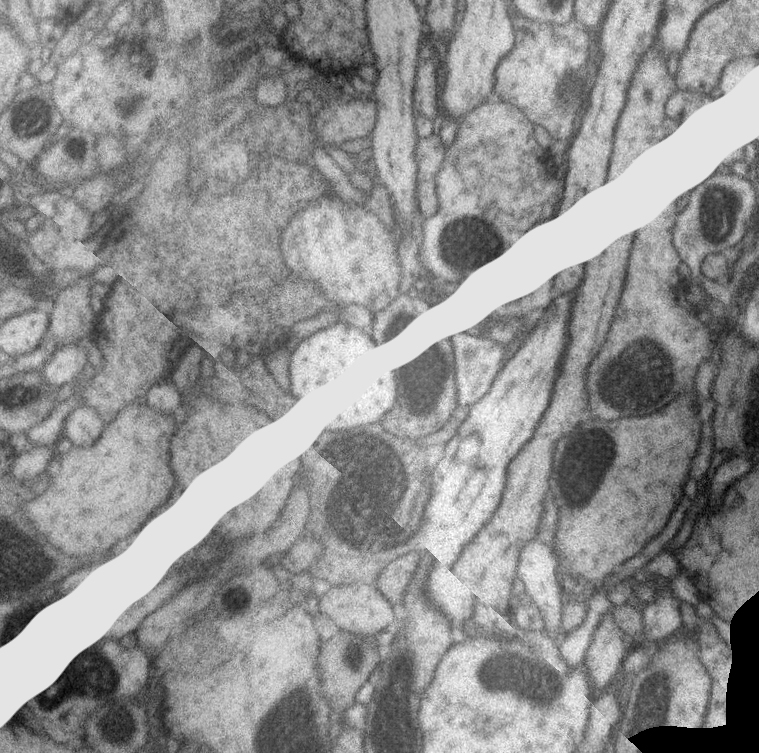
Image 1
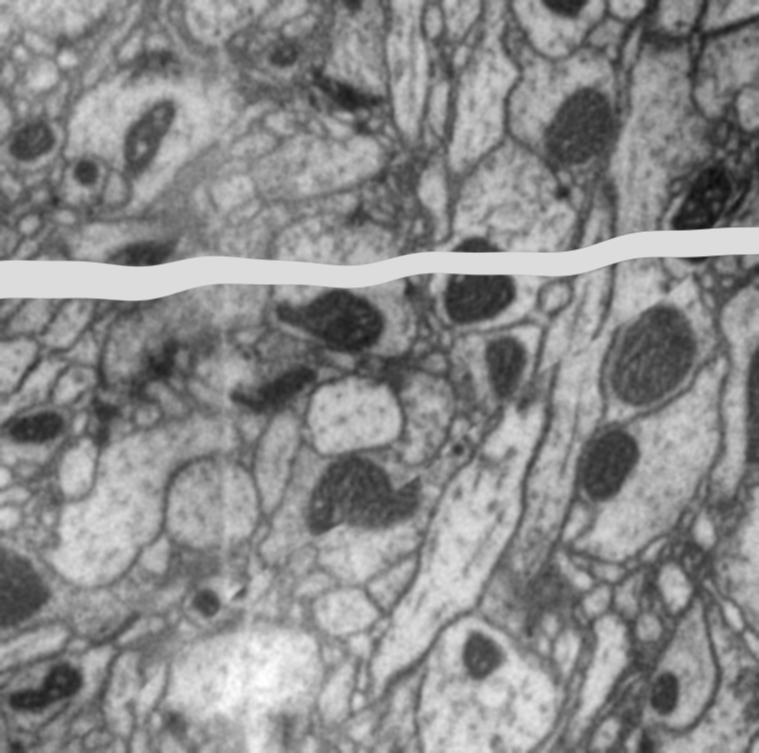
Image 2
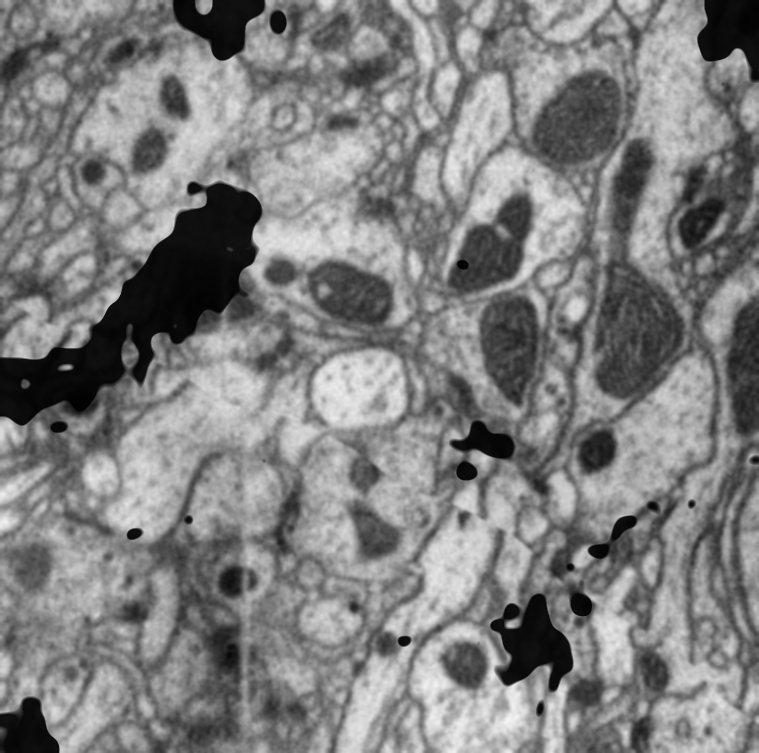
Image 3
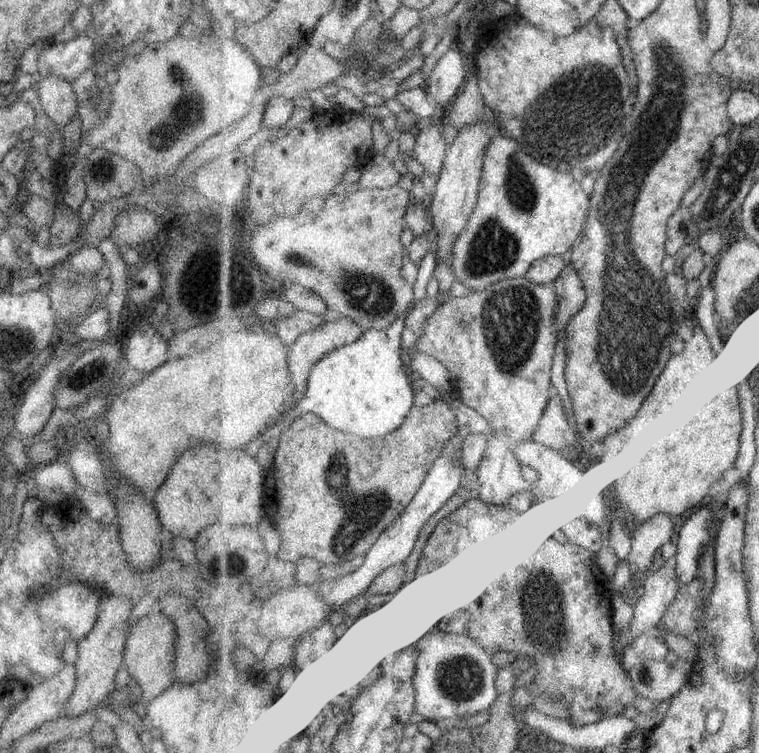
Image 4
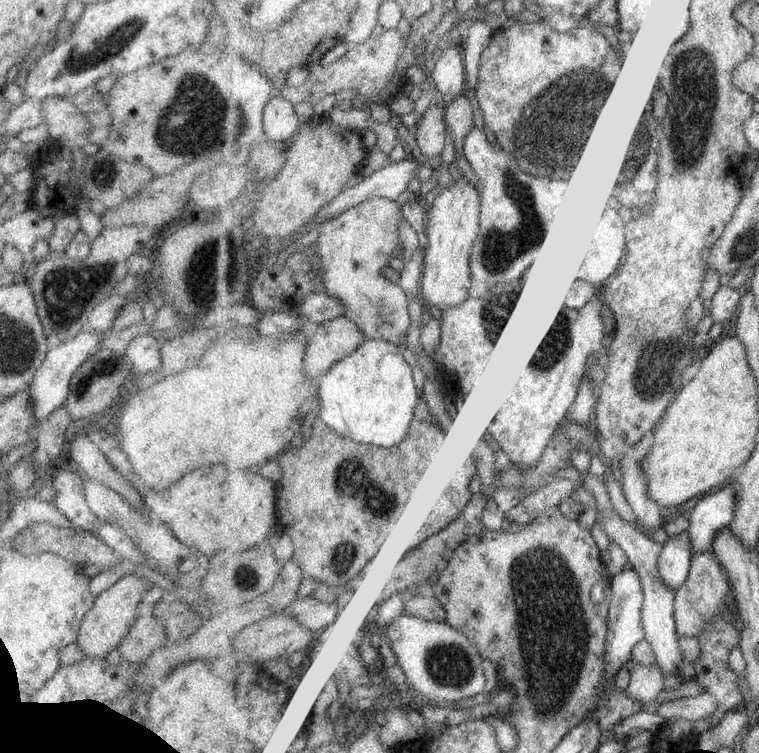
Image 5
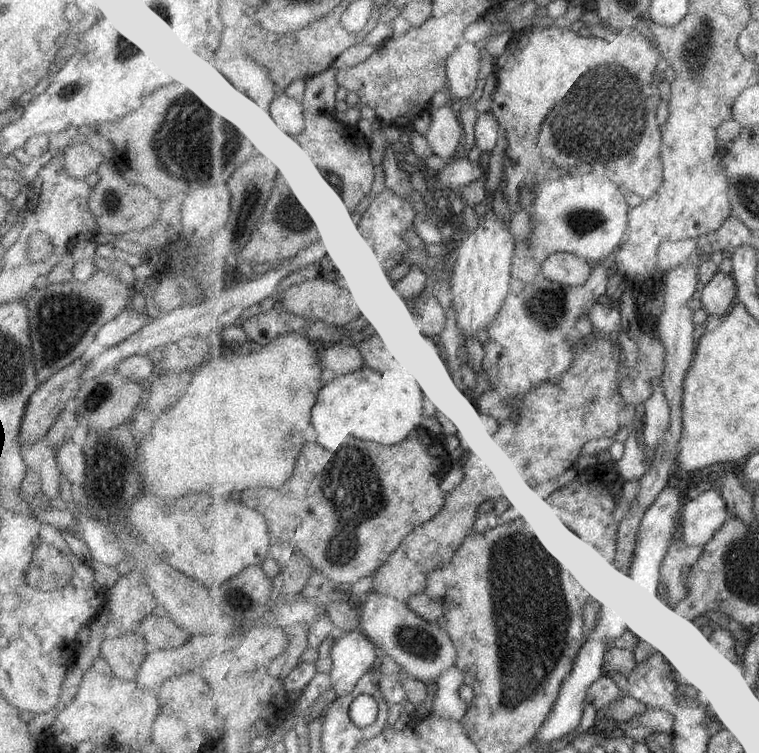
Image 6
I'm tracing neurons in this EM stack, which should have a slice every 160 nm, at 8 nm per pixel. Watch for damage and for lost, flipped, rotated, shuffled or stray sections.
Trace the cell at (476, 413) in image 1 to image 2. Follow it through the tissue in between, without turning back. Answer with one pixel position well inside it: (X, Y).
(484, 504)

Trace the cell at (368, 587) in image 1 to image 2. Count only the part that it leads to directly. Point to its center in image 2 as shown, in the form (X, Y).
(345, 610)

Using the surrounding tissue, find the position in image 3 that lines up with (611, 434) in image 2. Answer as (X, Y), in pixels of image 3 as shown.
(587, 424)

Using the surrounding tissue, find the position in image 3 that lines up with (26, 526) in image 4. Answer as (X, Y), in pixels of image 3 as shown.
(51, 550)

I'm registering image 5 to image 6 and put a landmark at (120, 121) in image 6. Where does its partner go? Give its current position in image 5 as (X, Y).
(128, 93)

